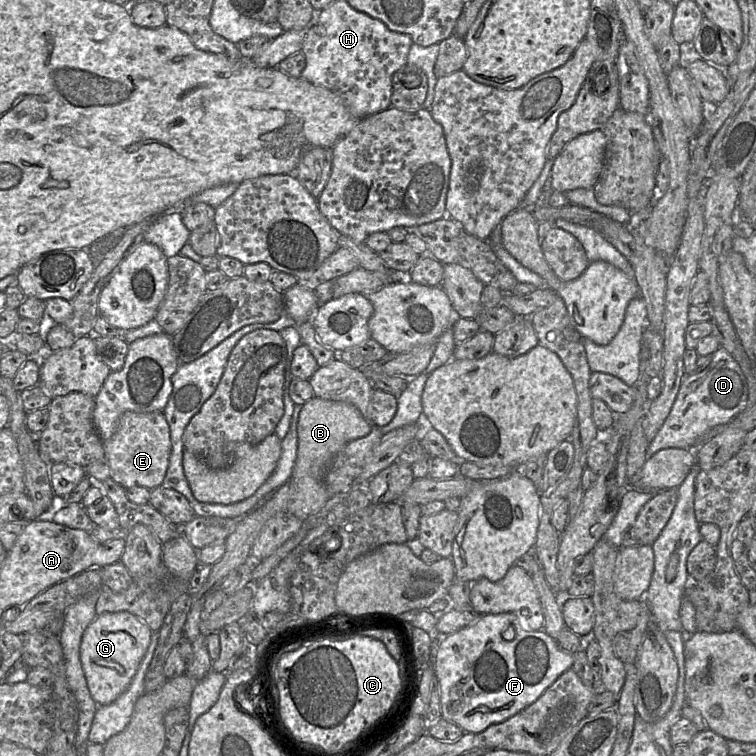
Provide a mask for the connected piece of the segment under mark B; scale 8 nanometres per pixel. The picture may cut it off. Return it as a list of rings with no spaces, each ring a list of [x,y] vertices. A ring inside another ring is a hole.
[[[312,397],[301,408],[298,418],[298,448],[295,465],[289,479],[290,499],[287,511],[302,521],[321,510],[330,498],[325,485],[325,472],[346,444],[370,434],[372,424],[352,404]]]

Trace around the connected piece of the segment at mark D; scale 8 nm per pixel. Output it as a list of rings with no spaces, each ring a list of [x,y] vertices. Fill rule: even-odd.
[[[720,346],[712,354],[708,367],[697,374],[685,375],[668,417],[649,444],[647,458],[666,448],[697,449],[703,444],[703,437],[709,430],[719,425],[727,425],[746,410],[748,393],[748,383],[741,367]]]

